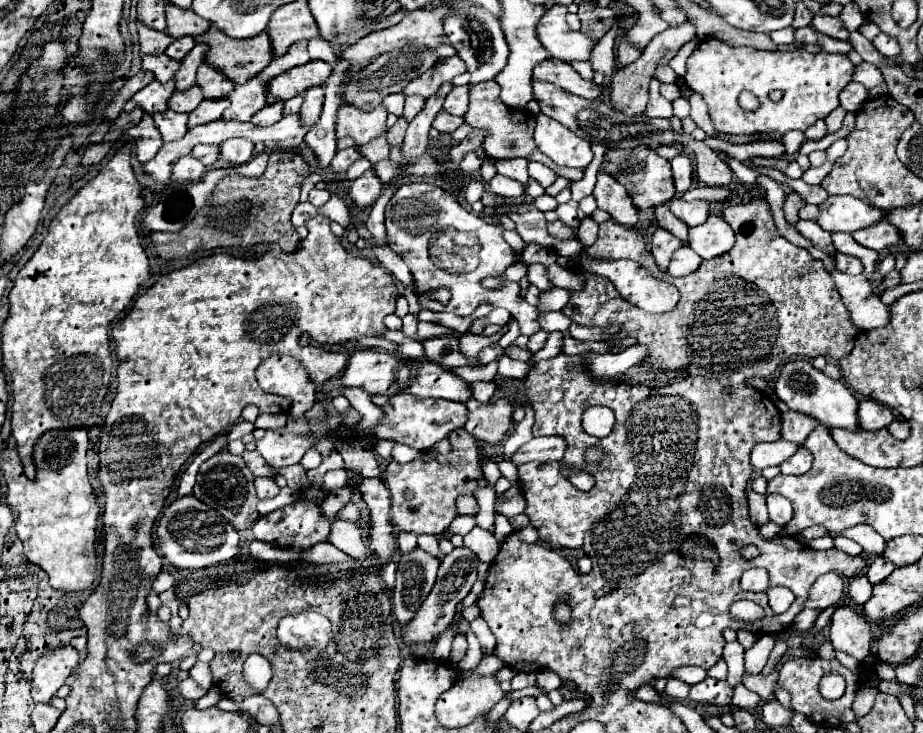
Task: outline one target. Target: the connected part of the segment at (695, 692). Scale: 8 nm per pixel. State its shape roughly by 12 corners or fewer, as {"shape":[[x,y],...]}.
{"shape":[[706,677],[690,687],[692,701],[726,707],[732,689],[724,681]]}

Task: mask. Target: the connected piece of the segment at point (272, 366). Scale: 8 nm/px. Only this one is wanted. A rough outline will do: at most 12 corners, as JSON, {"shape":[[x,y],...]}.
{"shape":[[294,357],[256,369],[264,391],[292,399],[288,417],[304,417],[316,387]]}

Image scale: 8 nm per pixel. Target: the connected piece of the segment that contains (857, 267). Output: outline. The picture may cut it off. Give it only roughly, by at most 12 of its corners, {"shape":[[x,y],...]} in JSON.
{"shape":[[838,253],[836,267],[848,275],[858,275],[864,265],[858,257]]}

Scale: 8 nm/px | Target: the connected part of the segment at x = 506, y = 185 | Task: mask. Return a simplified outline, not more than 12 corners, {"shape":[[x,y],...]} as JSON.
{"shape":[[496,175],[490,189],[502,197],[524,195],[522,185],[516,179]]}

